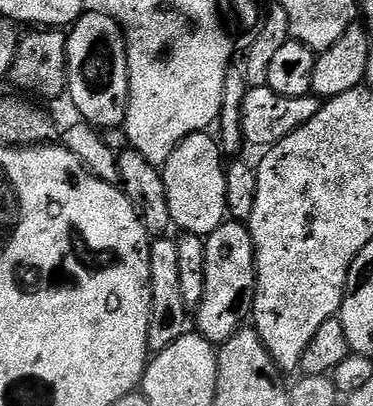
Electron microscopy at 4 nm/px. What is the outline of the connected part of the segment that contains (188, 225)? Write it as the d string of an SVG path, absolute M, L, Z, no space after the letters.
M210 131L189 134L169 154L161 171L165 182L165 198L169 198L169 214L172 225L183 234L192 236L210 236L213 230L220 228L227 216L225 202L225 159L217 141Z

